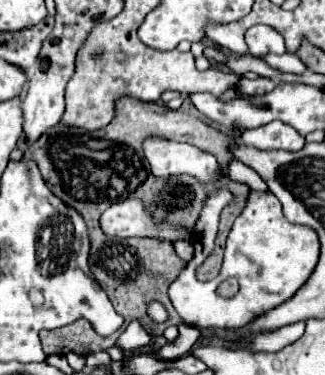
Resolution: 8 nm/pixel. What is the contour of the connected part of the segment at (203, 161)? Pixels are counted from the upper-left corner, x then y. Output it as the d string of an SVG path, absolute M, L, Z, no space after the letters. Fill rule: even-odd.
M149 136L143 143L143 152L155 176L169 178L173 174L186 174L199 178L201 182L213 182L219 178L217 160L197 146L183 142L176 145L160 137Z

